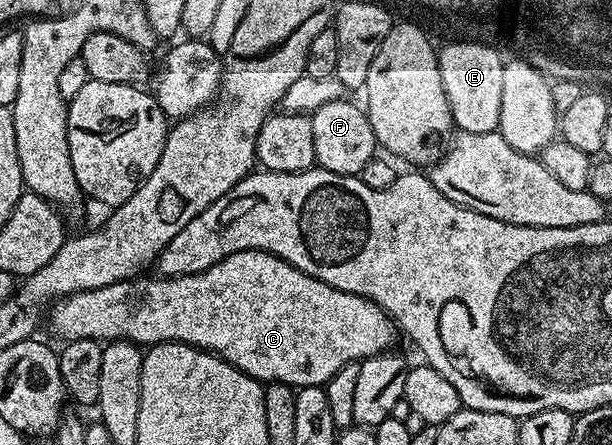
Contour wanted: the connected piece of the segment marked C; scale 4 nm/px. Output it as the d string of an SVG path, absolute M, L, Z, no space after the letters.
M233 252L233 256L225 256L225 260L205 268L205 272L178 274L176 278L147 277L59 299L49 310L52 332L67 342L92 338L106 344L119 339L134 342L140 348L150 348L158 342L184 342L187 346L219 355L258 382L280 382L296 388L326 387L327 381L341 372L345 364L372 358L394 347L391 345L397 335L396 323L376 302L341 292L269 252Z

